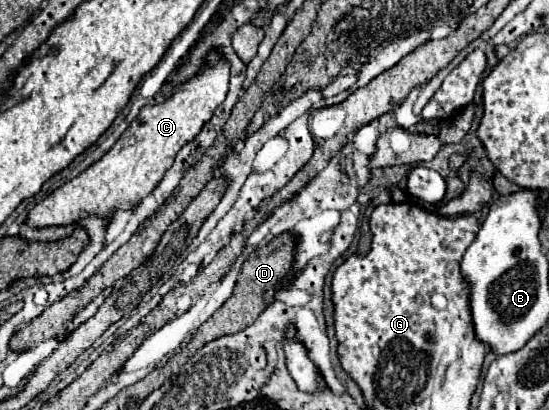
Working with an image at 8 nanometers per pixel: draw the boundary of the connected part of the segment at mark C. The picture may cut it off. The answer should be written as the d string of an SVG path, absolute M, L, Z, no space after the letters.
M211 53L199 75L183 83L165 103L143 107L131 127L97 163L37 203L29 211L25 223L29 227L55 227L81 221L89 215L109 221L117 211L131 211L139 207L143 197L147 197L155 185L159 185L163 173L173 165L177 151L201 133L203 125L225 101L229 89L227 67L227 61L219 53Z

